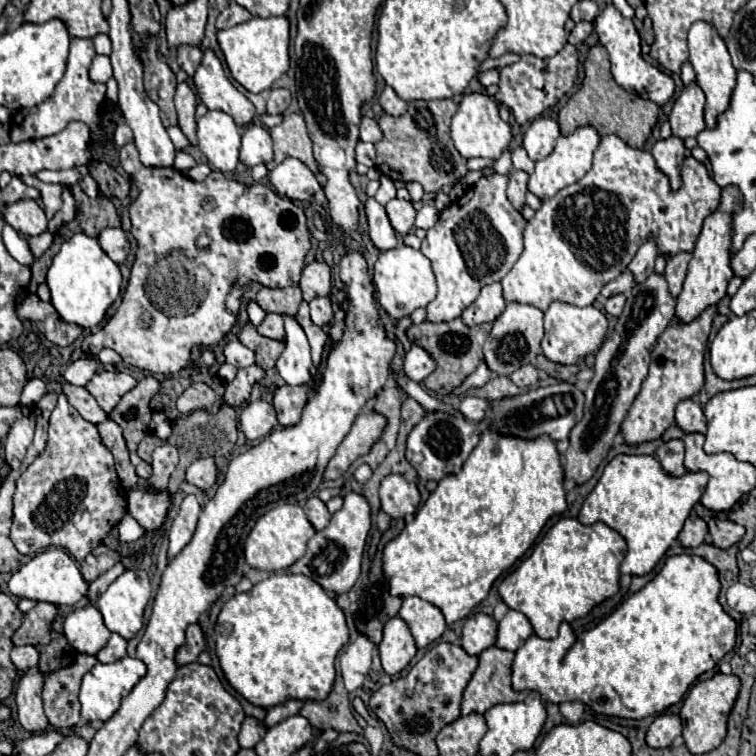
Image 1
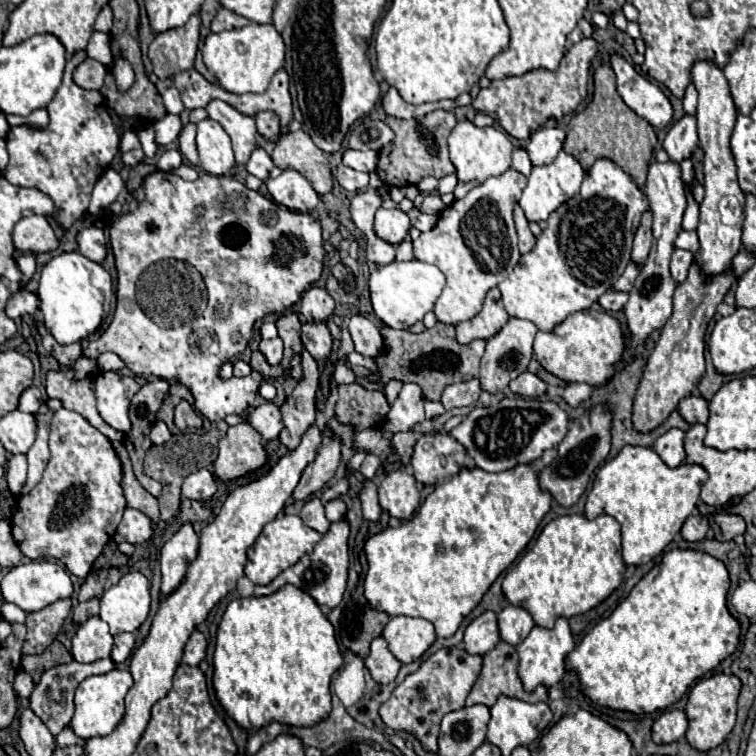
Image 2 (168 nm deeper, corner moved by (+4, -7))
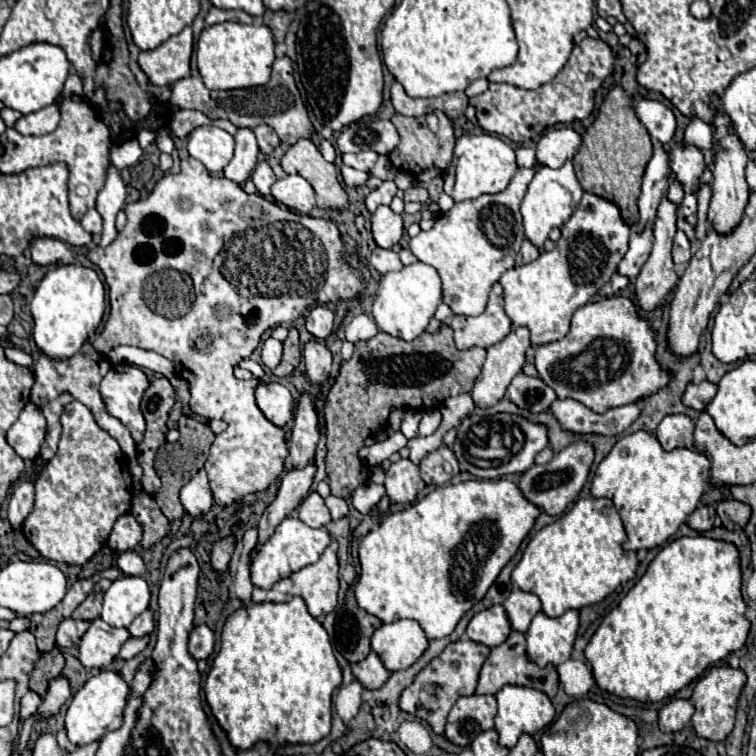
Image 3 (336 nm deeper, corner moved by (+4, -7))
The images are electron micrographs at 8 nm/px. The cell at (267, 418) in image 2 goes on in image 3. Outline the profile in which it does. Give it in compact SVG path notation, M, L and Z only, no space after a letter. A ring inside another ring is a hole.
M261 382L255 390L257 406L265 414L267 420L271 420L275 426L287 426L287 422L293 418L293 396L291 392L279 384L279 382Z

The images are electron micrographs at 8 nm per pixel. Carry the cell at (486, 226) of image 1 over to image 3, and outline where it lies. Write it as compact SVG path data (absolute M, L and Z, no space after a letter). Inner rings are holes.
M541 164L531 168L517 168L513 180L503 192L483 194L473 202L459 202L449 212L443 212L433 228L419 232L411 238L411 252L433 266L443 282L443 302L451 306L455 314L477 316L485 310L489 292L501 276L515 266L523 242L523 222L519 206L527 192L527 186Z

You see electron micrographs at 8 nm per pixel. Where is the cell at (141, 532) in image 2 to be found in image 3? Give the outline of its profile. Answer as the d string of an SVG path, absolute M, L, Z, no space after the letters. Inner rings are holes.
M129 512L115 522L107 538L107 546L117 552L127 552L127 550L133 550L141 542L141 536L143 536L143 528L135 520L135 516Z

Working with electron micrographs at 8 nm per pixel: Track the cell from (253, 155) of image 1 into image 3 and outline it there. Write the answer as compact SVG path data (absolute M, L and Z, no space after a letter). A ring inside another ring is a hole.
M261 160L261 162L257 164L257 168L253 170L251 180L253 180L253 184L255 184L255 188L257 188L257 192L259 192L261 196L269 196L269 194L271 194L271 186L275 184L277 178L275 178L271 166L269 166L265 160Z

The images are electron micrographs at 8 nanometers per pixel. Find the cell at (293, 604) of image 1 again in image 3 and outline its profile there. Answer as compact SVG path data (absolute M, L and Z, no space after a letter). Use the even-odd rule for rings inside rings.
M293 598L283 604L249 604L227 618L221 650L207 674L205 698L235 750L249 750L259 740L271 746L315 744L331 730L331 696L339 684L341 668L333 656L325 628L307 612L301 598Z

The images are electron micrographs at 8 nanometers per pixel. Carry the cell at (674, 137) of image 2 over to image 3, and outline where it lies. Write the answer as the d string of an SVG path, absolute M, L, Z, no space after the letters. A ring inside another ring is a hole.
M675 144L669 150L669 162L671 162L671 170L675 172L677 180L681 182L685 194L697 192L699 182L701 182L701 174L705 170L703 154L695 146Z

